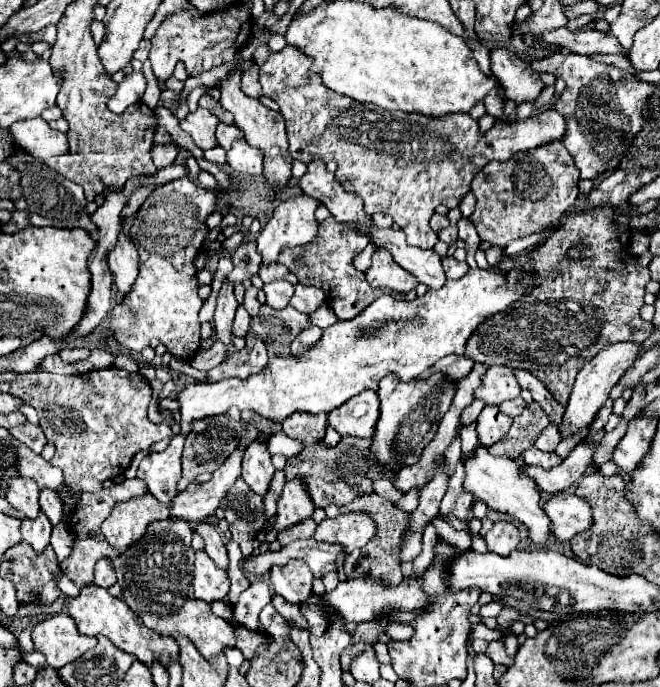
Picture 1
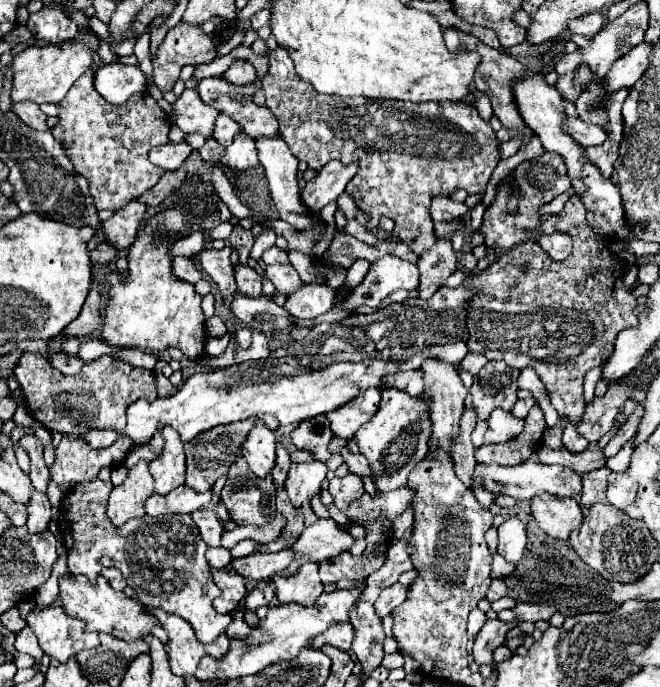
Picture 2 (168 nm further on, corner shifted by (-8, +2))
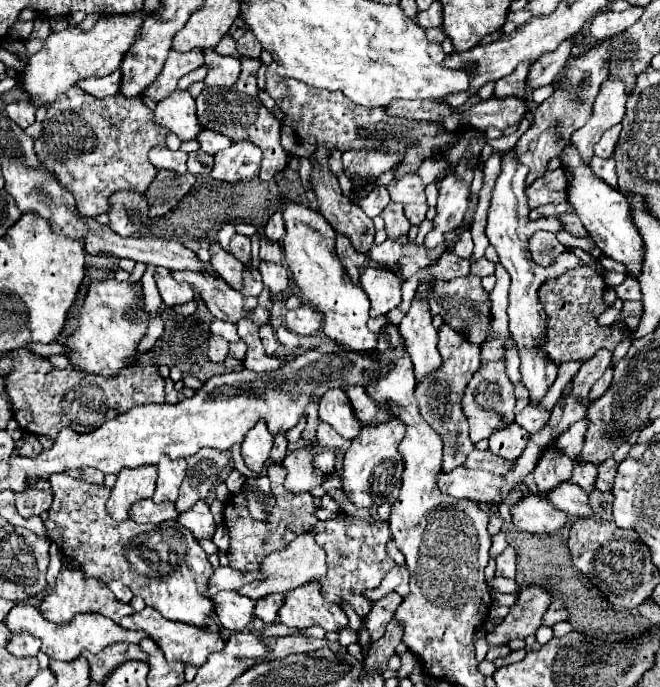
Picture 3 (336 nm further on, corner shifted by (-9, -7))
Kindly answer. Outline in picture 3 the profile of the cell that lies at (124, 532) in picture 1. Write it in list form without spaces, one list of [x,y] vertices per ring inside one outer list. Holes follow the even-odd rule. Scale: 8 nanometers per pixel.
[[[140,466],[140,468],[124,468],[118,474],[118,480],[108,498],[106,510],[108,514],[122,522],[130,518],[130,508],[138,500],[152,498],[156,490],[156,466]]]

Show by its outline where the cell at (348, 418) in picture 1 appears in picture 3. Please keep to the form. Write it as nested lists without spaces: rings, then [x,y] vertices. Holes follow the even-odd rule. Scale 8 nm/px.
[[[328,390],[320,400],[320,420],[330,424],[342,438],[352,440],[360,434],[362,424],[356,418],[350,398],[344,390]]]

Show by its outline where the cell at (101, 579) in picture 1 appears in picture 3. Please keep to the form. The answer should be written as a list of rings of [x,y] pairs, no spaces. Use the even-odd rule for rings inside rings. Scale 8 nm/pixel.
[[[114,580],[114,582],[110,582],[108,584],[108,588],[114,592],[114,596],[122,602],[122,604],[128,604],[130,600],[132,600],[132,592],[130,592],[130,588],[128,586],[124,586],[120,580]]]

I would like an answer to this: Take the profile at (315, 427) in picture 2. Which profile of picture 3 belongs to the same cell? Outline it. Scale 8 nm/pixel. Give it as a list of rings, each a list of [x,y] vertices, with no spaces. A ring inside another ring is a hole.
[[[324,450],[320,452],[316,458],[314,458],[314,464],[312,464],[316,470],[320,470],[322,474],[328,474],[334,470],[334,452],[330,450]]]

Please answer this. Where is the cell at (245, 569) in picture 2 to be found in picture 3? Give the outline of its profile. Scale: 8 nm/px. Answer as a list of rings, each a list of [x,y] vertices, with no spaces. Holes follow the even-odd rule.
[[[230,566],[226,568],[216,568],[212,578],[210,578],[210,588],[208,588],[208,598],[216,596],[218,590],[238,590],[240,586],[248,584],[248,582],[254,582],[254,580],[260,580],[264,578],[264,574],[260,574],[260,570],[252,572],[252,574],[244,574],[244,572],[238,572]]]

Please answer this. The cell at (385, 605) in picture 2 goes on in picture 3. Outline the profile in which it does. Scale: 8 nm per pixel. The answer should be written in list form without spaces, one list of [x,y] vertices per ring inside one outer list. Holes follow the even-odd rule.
[[[392,592],[372,604],[372,610],[366,616],[366,628],[370,630],[372,640],[378,640],[386,632],[386,626],[394,618],[394,612],[400,606],[400,602],[402,602],[402,596]]]

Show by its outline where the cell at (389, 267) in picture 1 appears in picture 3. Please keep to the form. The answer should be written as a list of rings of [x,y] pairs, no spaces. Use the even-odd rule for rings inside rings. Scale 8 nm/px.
[[[366,268],[360,276],[360,286],[370,298],[370,316],[376,318],[380,314],[388,314],[392,308],[400,304],[402,282],[392,270],[384,268]]]

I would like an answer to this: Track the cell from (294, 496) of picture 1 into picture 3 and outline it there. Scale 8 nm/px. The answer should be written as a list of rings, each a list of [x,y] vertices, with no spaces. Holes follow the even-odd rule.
[[[302,448],[302,450],[294,450],[292,454],[288,454],[284,458],[284,468],[288,470],[284,488],[288,492],[292,492],[292,494],[310,492],[312,488],[316,488],[324,482],[324,474],[320,474],[312,466],[312,460],[318,452],[320,452],[318,448]]]

